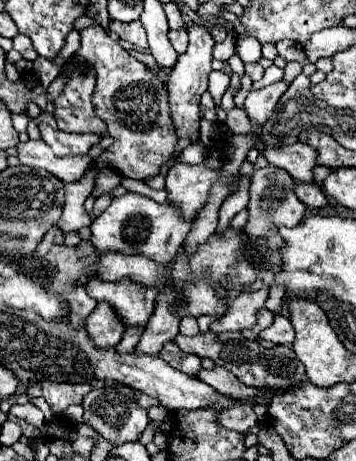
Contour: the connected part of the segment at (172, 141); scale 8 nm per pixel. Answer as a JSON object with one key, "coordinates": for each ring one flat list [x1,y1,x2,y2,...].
{"coordinates":[[91,26,81,30,81,48,73,56,79,60,71,66,85,66,93,70,97,76,97,86,91,96,95,114,107,124,107,132,113,138,113,144,101,152,99,158,93,160,91,168,77,182,65,184,65,204,61,220,57,222,65,232,79,230,91,224,91,216,85,210,85,198,93,192,97,174,103,168,115,168,125,178,145,180,149,176,159,174,159,168,173,156,179,136,175,134,175,126,171,120,171,112,167,106,167,86,161,82,143,62,125,52,119,42,111,40,109,34,101,26]]}

